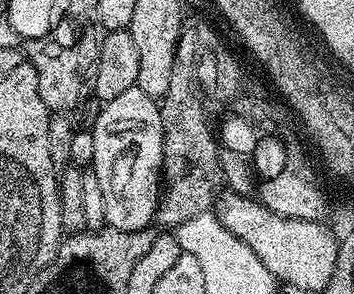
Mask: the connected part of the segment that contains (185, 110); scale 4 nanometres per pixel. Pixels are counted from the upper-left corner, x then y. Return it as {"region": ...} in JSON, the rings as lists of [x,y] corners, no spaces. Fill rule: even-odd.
{"region":[[[187,17],[176,44],[172,80],[158,107],[162,121],[161,181],[164,185],[158,199],[156,222],[162,228],[176,228],[215,205],[220,194],[220,147],[215,123],[210,123],[206,98],[233,99],[242,90],[241,86],[242,66],[226,47],[225,40],[204,19]]]}

